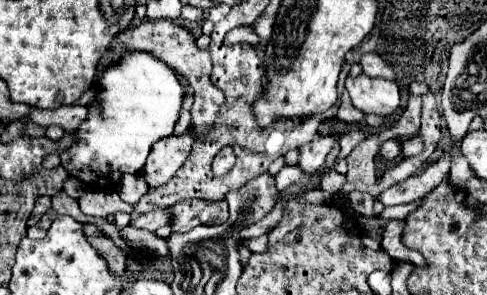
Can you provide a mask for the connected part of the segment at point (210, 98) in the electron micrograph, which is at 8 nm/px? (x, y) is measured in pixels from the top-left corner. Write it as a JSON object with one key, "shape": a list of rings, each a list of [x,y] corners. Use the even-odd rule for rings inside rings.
{"shape":[[[146,19],[144,23],[136,27],[128,27],[120,31],[114,41],[120,41],[128,51],[146,51],[158,57],[162,63],[172,67],[176,73],[186,77],[188,85],[194,89],[194,107],[192,107],[192,123],[190,129],[196,135],[206,135],[212,131],[212,125],[216,121],[216,115],[220,107],[226,103],[224,91],[218,91],[218,87],[212,83],[212,59],[210,49],[200,49],[196,45],[196,37],[182,25],[170,21],[170,19]]]}

